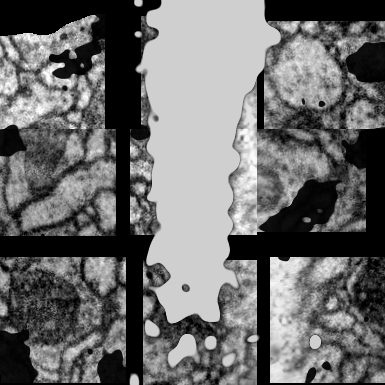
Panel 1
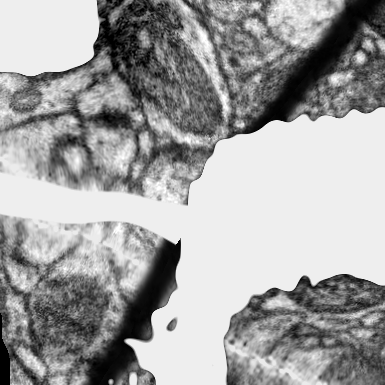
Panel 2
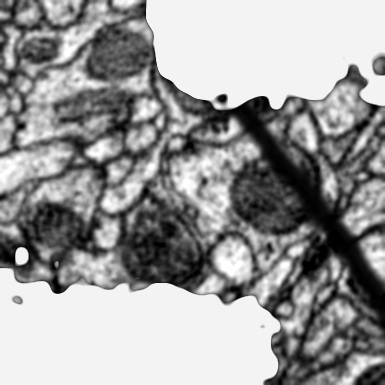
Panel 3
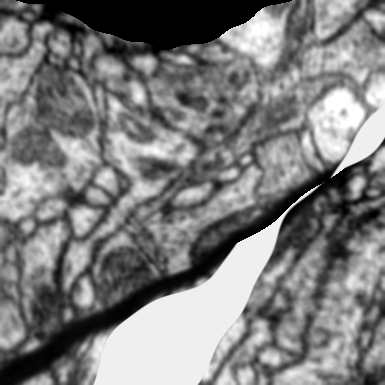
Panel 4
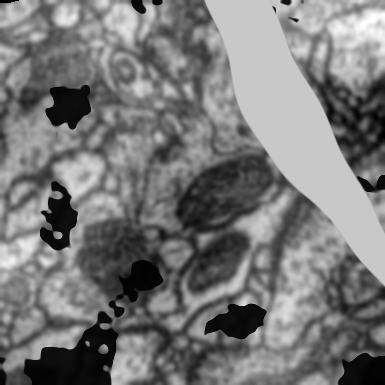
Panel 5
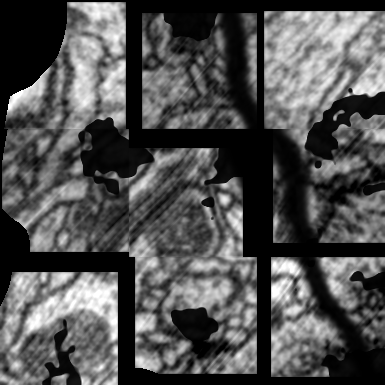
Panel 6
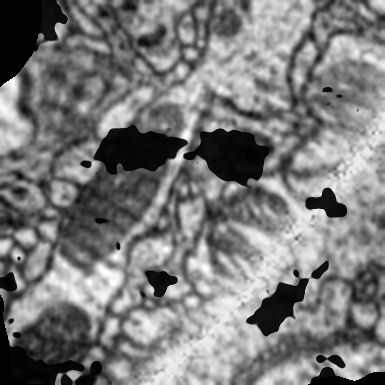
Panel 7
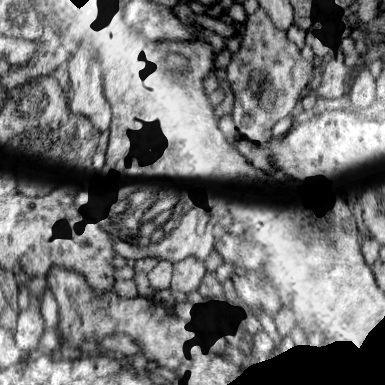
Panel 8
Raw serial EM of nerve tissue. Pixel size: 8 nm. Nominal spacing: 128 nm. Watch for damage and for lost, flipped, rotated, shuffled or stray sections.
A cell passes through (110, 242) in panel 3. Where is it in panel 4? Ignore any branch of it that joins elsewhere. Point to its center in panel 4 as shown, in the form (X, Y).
(83, 293)

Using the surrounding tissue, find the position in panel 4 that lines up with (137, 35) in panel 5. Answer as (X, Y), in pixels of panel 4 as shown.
(134, 90)

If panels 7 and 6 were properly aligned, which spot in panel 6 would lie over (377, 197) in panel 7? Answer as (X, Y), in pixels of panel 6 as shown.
(379, 223)

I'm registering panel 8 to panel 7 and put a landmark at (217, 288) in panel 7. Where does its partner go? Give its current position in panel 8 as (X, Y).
(184, 262)

